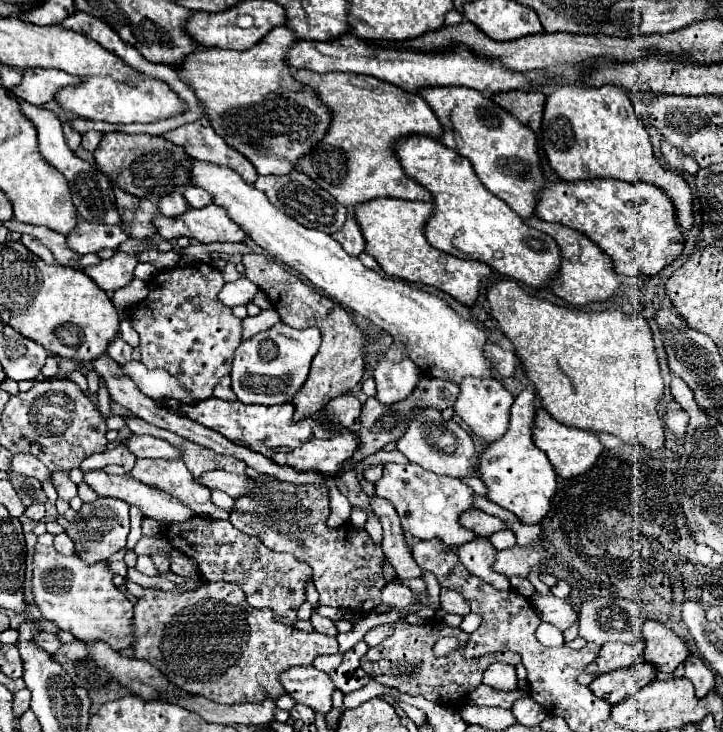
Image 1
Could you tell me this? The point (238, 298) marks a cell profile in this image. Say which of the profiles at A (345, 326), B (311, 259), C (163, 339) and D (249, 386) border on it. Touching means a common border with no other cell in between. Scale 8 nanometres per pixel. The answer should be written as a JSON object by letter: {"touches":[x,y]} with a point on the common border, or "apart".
{"A":{"touches":[252,282]},"B":"apart","C":{"touches":[220,301]},"D":"apart"}

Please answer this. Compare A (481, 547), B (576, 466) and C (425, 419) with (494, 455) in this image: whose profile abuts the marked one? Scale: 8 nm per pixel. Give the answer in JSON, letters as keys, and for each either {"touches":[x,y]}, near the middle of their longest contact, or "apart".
{"A":"apart","B":{"touches":[540,448]},"C":{"touches":[476,462]}}

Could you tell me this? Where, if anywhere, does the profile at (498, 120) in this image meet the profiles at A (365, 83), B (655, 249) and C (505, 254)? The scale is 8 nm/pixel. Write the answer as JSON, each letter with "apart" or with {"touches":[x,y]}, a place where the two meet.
{"A":{"touches":[432,112]},"B":{"touches":[537,198]},"C":{"touches":[479,178]}}

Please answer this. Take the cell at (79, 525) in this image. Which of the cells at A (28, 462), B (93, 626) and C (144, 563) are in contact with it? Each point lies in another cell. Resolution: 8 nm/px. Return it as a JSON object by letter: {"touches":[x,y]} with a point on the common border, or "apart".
{"A":"apart","B":{"touches":[90,564]},"C":"apart"}

